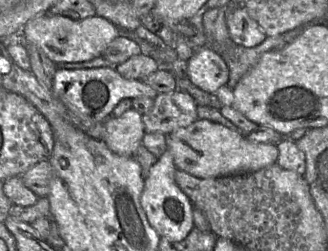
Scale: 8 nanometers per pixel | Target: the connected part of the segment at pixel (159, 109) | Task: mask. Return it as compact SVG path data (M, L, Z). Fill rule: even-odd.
M176 88L167 93L158 93L150 112L143 117L144 132L170 134L187 127L196 120L198 104L189 93Z

